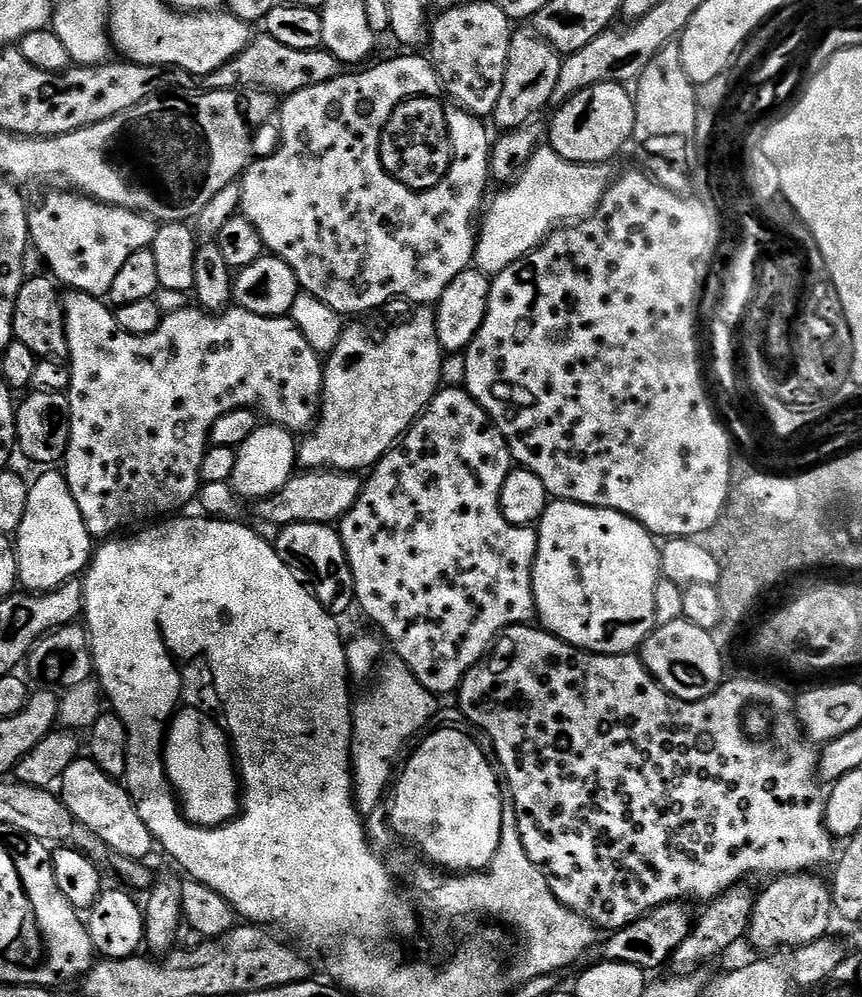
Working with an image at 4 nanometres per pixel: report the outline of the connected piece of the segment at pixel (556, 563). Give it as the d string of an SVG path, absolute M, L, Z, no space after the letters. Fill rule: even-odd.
M553 499L544 511L544 517L538 522L536 534L536 561L532 567L532 585L534 586L534 602L536 616L545 632L553 632L559 640L565 640L575 648L586 652L598 652L601 656L622 656L632 654L643 645L649 634L657 627L654 614L654 586L662 579L660 575L660 550L652 533L647 532L636 520L626 514L615 512L609 508L591 508L585 504L575 504L569 500Z

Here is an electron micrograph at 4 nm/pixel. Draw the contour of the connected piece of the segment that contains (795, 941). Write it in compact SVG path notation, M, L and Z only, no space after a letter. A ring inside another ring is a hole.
M793 872L791 876L775 877L757 895L756 905L750 918L746 937L747 943L756 948L772 948L775 944L785 944L785 949L793 950L806 946L829 935L834 909L832 890L827 883L819 880L812 872Z

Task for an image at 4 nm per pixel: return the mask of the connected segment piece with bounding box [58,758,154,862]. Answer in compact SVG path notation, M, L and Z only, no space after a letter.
M77 758L73 764L66 766L60 775L58 795L64 805L78 818L86 830L96 835L97 840L109 853L125 856L131 860L147 861L154 849L154 841L150 830L146 830L146 822L138 814L132 796L127 787L119 780L111 780L90 758Z

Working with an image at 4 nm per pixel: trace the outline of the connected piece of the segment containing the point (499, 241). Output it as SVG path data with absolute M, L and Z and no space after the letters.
M551 146L537 147L536 153L526 162L519 176L511 185L500 190L500 193L491 200L483 213L484 221L478 224L478 239L476 242L476 255L474 268L477 272L489 278L495 278L506 266L510 266L515 260L520 260L528 255L533 248L544 243L551 232L555 232L561 226L567 226L573 222L579 222L589 216L604 196L610 183L609 169L599 164L571 164L566 158L559 156Z

